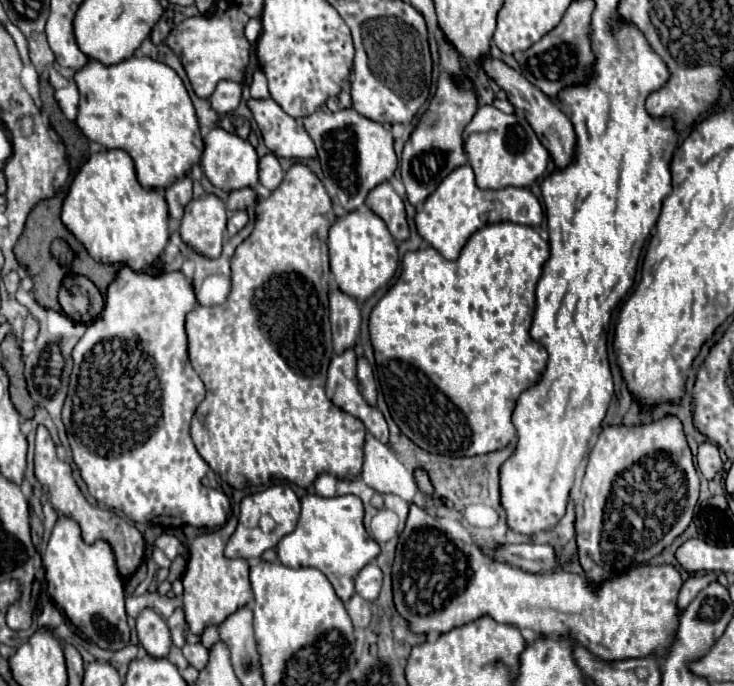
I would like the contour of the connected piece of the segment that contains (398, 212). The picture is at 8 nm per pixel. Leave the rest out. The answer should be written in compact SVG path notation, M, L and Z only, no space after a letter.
M382 182L378 184L366 198L366 206L384 220L384 224L388 226L390 234L394 236L394 240L402 242L408 240L410 230L408 230L408 222L406 222L406 210L404 210L404 202L402 198L394 192L390 182Z

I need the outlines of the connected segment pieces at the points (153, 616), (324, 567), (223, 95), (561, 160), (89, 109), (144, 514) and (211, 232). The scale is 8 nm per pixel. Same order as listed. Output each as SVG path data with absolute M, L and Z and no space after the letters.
M146 608L138 614L136 618L136 630L138 630L138 640L144 650L154 656L154 658L166 658L172 646L170 640L170 628L166 620L156 614L154 610Z
M308 494L302 498L302 514L294 532L286 534L276 546L278 558L290 568L318 568L334 586L338 598L348 602L354 596L358 572L380 554L380 546L364 530L364 506L358 496L322 498Z
M222 80L208 100L210 100L210 106L214 112L232 114L240 104L240 96L242 96L240 84L234 84L230 80Z
M486 56L486 58L480 60L480 66L482 66L482 70L506 92L508 102L510 102L514 108L518 108L518 110L524 112L524 118L528 120L528 124L532 126L532 130L534 130L543 146L546 147L550 153L556 167L565 168L568 166L568 164L572 162L574 156L572 154L574 154L574 146L576 145L576 135L572 124L570 124L570 120L568 120L568 116L566 116L542 90L534 88L534 84L530 84L530 82L522 76L522 72L510 68L506 62Z
M132 56L114 66L102 66L100 62L90 60L90 64L86 64L82 70L76 72L74 80L80 90L80 106L78 106L80 112L76 118L78 128L88 140L98 142L104 148L126 150L136 164L138 182L144 188L166 190L178 178L186 176L192 170L192 166L200 164L204 140L200 136L198 118L180 76L170 66L156 62L148 56Z
M128 266L122 268L108 286L106 308L100 318L88 326L72 350L74 370L62 408L74 462L88 492L98 502L122 510L134 522L162 528L180 528L182 524L218 528L226 522L230 510L230 500L223 492L210 490L200 482L210 468L190 438L192 416L206 396L202 380L190 366L184 332L184 318L194 306L194 288L182 272L148 276Z
M212 194L192 200L186 206L180 236L198 254L218 258L226 234L226 208L224 202Z

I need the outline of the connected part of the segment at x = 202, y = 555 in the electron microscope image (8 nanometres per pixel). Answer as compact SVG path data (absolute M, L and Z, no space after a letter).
M230 517L226 524L214 534L202 534L190 544L190 558L186 572L182 576L184 584L184 620L192 634L202 636L208 626L220 626L230 614L242 606L250 606L254 596L250 592L248 562L246 560L228 560L224 556L224 546L238 525L238 518Z

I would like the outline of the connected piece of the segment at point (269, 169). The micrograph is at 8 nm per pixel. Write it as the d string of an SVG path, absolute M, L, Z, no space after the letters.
M266 154L266 156L260 158L258 178L260 178L260 184L266 186L268 190L278 188L278 184L284 178L284 170L282 170L282 166L280 166L280 162L278 162L278 158L274 154Z

